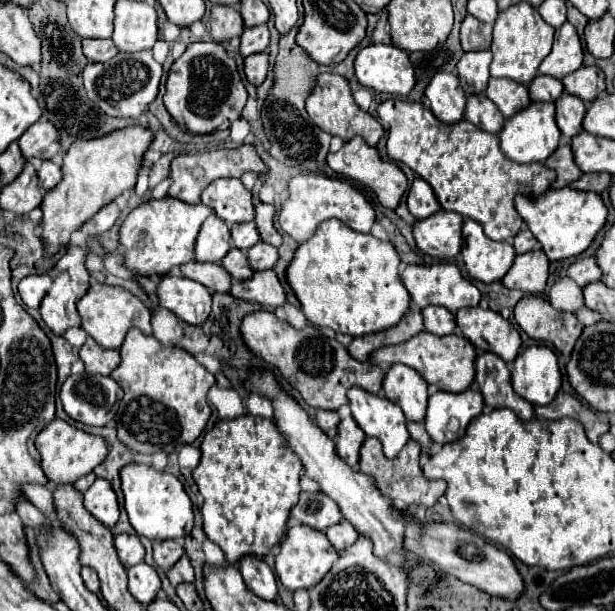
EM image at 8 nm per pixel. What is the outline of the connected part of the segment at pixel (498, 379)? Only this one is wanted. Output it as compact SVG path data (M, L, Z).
M484 352L476 358L476 382L488 408L510 408L520 420L532 420L534 406L512 392L510 370L500 356Z

